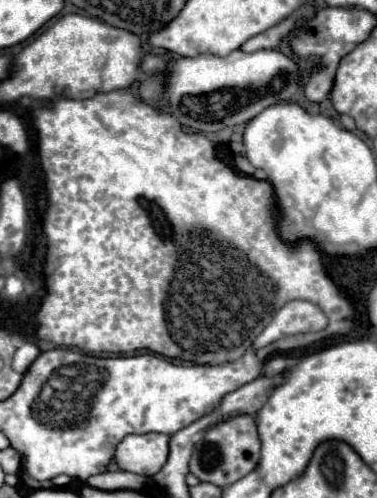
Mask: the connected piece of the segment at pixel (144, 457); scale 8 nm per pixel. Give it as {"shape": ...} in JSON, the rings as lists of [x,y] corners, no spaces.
{"shape":[[[145,433],[145,435],[127,435],[115,451],[117,465],[123,471],[139,473],[153,477],[167,463],[169,455],[169,435],[163,433]]]}

